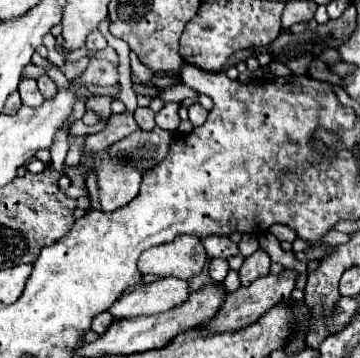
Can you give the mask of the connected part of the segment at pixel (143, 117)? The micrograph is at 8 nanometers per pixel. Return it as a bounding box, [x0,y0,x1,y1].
[135,108,155,130]

